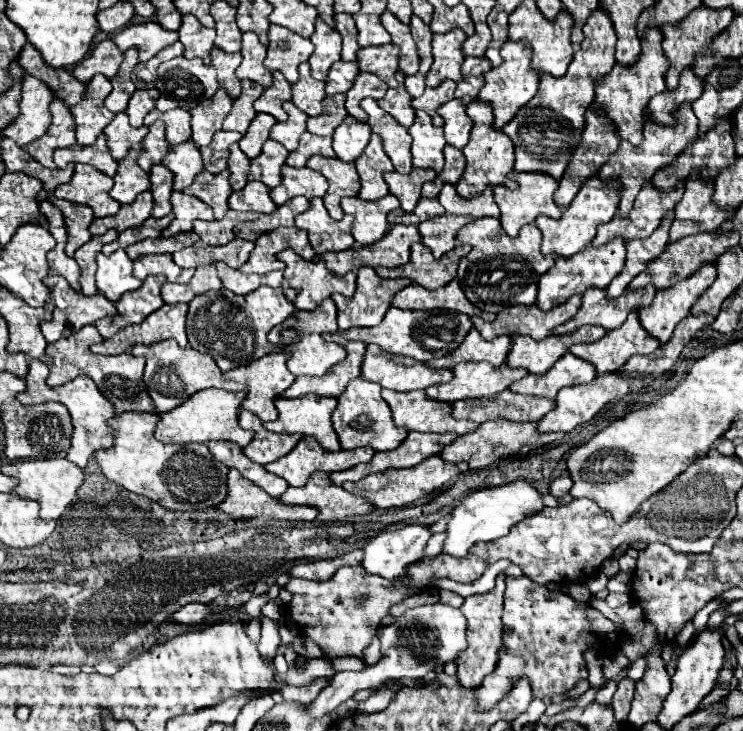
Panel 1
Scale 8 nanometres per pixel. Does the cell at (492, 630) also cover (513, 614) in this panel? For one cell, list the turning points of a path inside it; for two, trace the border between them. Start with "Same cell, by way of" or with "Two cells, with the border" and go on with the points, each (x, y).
Two cells, with the border (475, 690), (482, 686), (483, 680), (495, 669), (498, 653), (504, 644), (501, 618), (503, 615), (503, 596), (507, 577)

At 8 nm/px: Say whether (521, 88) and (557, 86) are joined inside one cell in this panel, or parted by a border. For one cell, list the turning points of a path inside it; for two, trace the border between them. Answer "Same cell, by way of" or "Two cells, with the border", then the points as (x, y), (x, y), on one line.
Two cells, with the border (502, 130), (504, 125), (507, 125), (517, 116), (517, 112), (536, 95), (540, 74)

